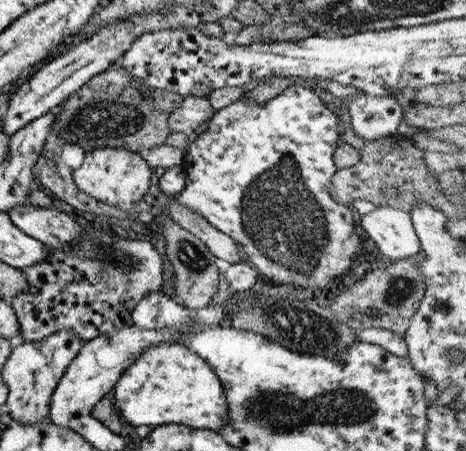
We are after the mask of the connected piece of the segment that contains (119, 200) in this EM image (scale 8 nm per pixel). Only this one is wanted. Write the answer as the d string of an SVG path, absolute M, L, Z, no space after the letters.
M100 148L85 154L82 166L73 170L73 178L81 192L123 210L138 203L148 193L153 172L139 153L127 148Z

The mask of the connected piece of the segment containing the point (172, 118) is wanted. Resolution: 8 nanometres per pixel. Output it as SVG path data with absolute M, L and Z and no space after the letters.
M187 96L183 97L183 101L178 105L177 110L173 110L168 118L168 124L171 132L177 132L179 135L182 132L190 132L197 129L202 123L207 123L215 115L215 110L210 104L209 97Z

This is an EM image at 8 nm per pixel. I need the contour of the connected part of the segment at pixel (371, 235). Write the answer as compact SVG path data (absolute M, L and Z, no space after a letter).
M389 206L376 207L373 212L364 214L360 218L360 226L366 231L368 238L378 246L384 258L391 262L406 260L421 248L421 240L416 235L411 214L406 209Z

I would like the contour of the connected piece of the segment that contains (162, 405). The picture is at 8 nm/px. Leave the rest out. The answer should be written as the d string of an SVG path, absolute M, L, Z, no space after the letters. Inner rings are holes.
M180 342L155 344L147 348L118 379L113 388L119 416L137 426L186 425L221 432L231 422L225 390L214 369L194 351ZM150 374L150 388L148 388Z

